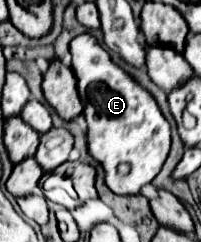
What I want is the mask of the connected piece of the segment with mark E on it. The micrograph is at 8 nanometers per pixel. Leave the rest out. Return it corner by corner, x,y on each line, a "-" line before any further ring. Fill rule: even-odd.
91,34
73,38
71,54
71,68
77,78
77,90
89,126
89,152
95,160
101,162
109,190
113,190
115,194
139,194
139,188
143,184
149,184
157,176
161,164
169,154
169,122
163,118
155,98
135,80
131,80
131,76
127,76
119,66
115,66
109,54
97,44
-
127,156
135,156
135,160
127,160
-
121,162
131,164
131,172
127,176
117,174
117,164

